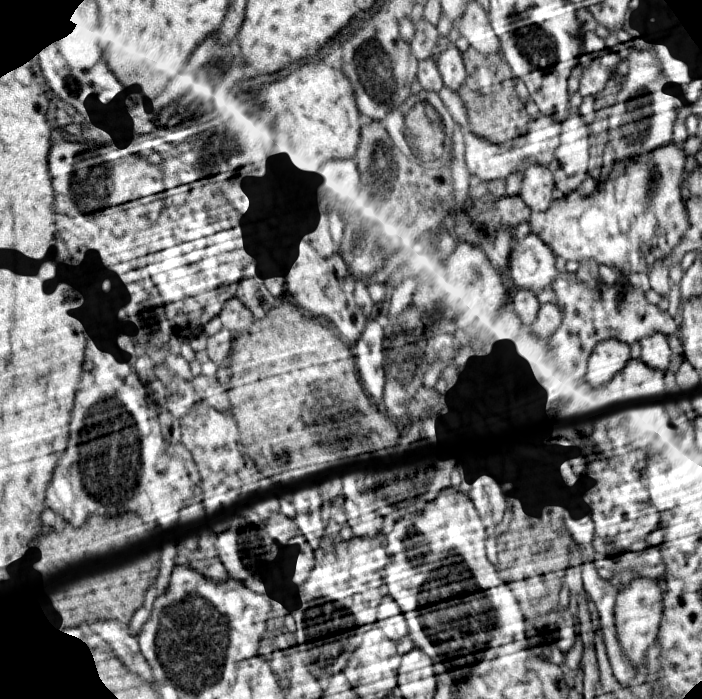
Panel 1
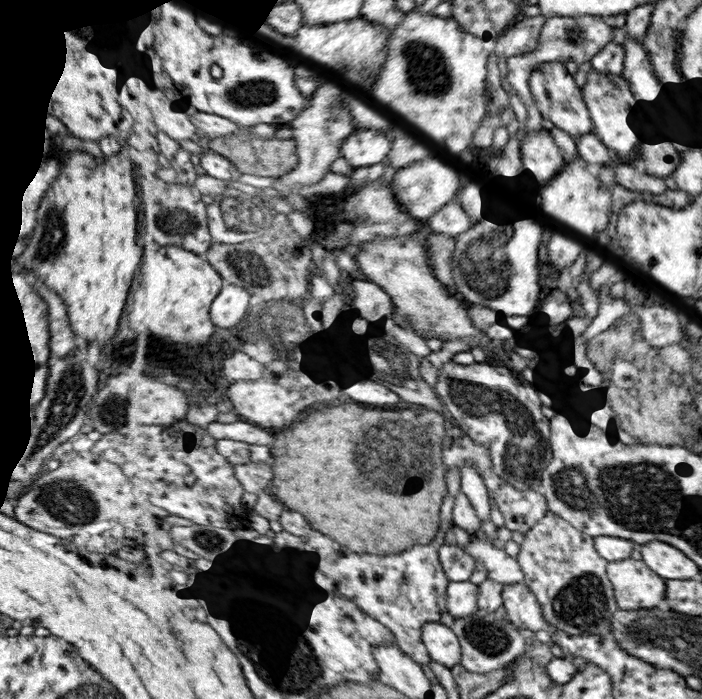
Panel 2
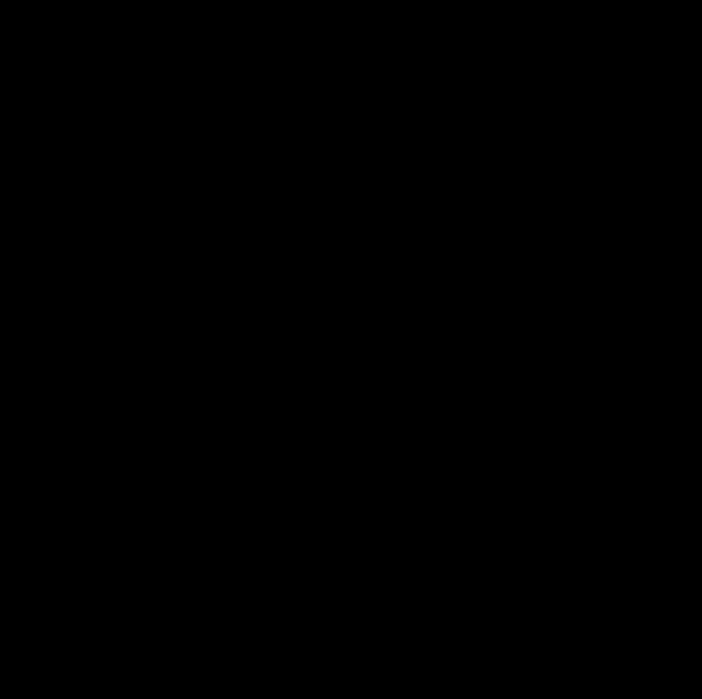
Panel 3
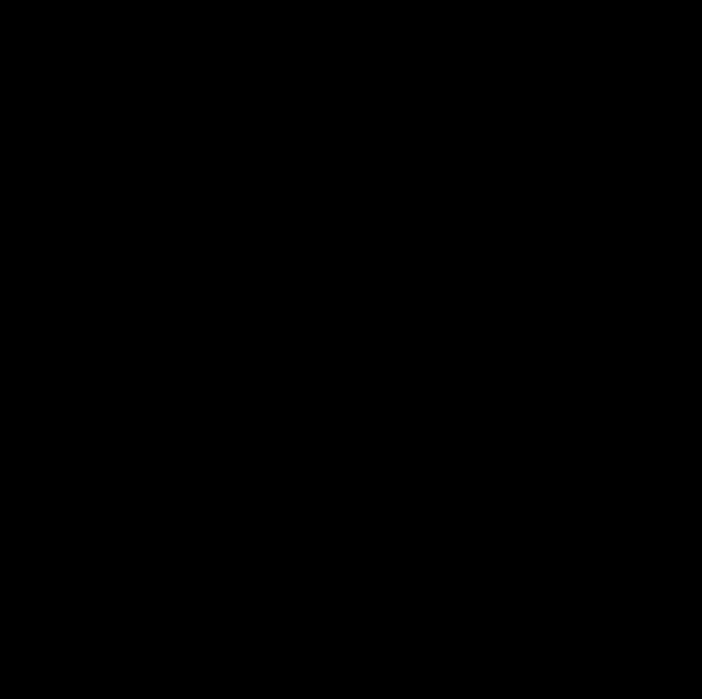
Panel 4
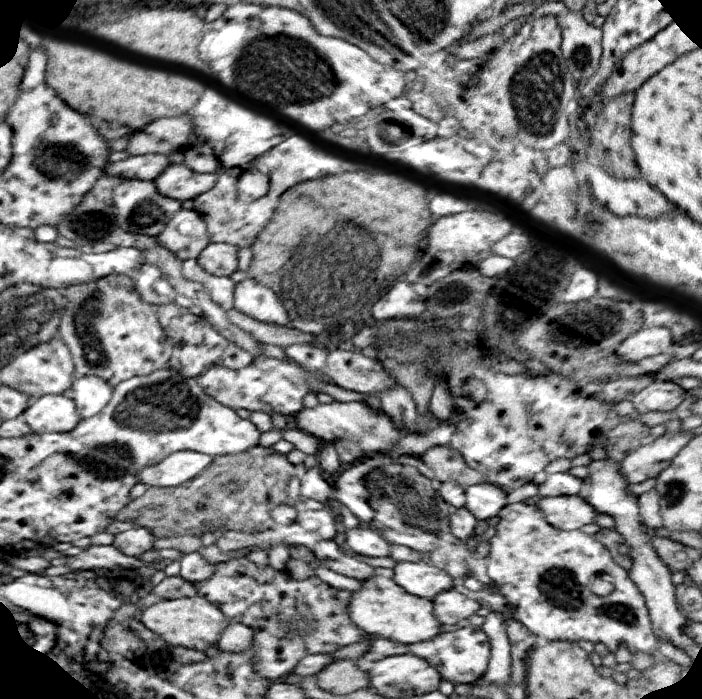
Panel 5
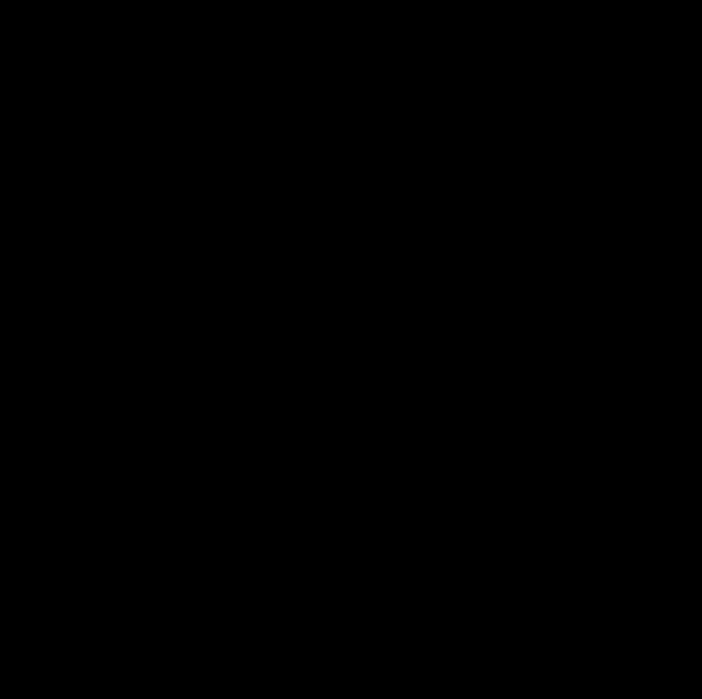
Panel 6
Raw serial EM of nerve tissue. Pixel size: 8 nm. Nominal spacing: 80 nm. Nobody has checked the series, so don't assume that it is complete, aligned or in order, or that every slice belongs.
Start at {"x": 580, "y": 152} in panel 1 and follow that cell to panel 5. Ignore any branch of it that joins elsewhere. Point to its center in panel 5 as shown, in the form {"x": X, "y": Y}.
{"x": 570, "y": 513}

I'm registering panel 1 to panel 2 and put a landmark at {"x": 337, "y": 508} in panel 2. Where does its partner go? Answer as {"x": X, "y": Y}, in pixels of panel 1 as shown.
{"x": 262, "y": 402}

